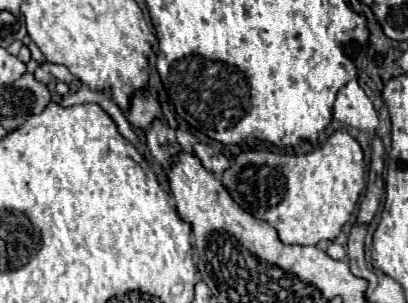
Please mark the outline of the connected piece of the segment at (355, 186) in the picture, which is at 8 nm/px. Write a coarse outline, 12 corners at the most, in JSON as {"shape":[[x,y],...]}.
{"shape":[[339,129],[307,154],[242,151],[223,185],[283,243],[335,239],[365,187]]}

